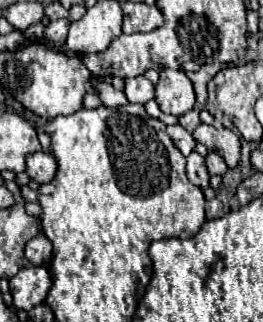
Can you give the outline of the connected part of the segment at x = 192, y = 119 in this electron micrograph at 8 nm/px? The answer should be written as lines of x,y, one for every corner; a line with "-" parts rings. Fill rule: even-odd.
199,103
195,105
195,109
191,109
189,113
178,117
178,122
180,125
183,125
189,133
193,133
193,131
197,129
197,125
201,123
201,121
199,121

